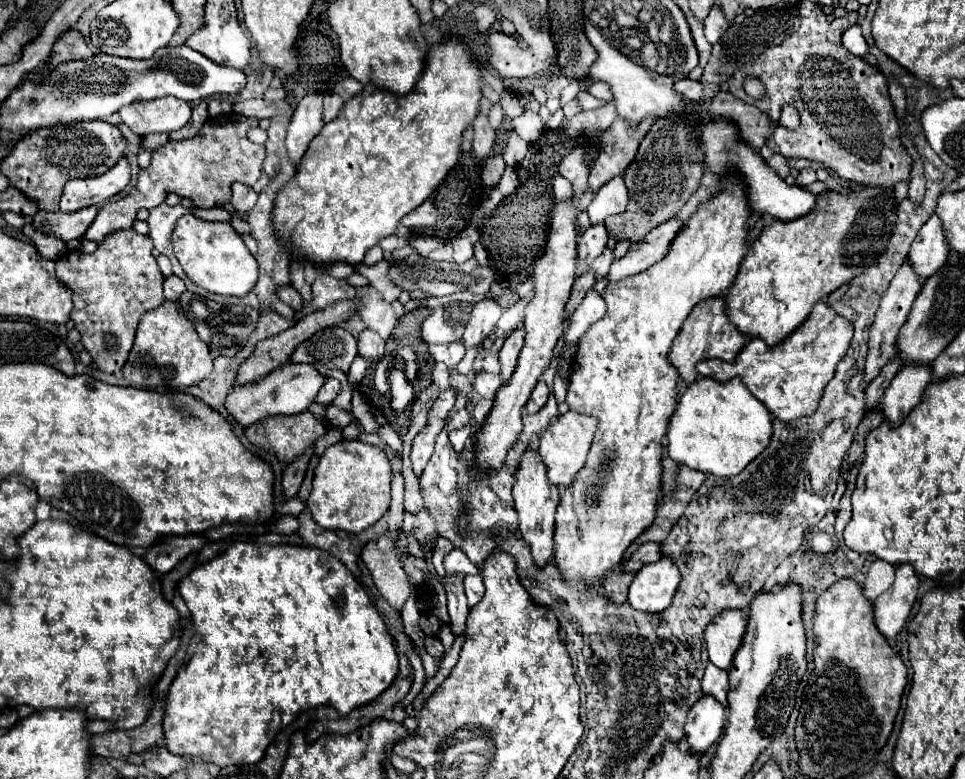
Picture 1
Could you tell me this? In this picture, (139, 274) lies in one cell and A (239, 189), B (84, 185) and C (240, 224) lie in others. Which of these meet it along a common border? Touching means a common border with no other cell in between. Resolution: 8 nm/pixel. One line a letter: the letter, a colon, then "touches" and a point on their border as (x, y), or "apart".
A: apart
B: apart
C: apart

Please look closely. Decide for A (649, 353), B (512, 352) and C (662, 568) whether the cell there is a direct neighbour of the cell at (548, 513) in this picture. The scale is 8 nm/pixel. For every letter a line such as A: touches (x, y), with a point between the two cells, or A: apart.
A: touches (555, 527)
B: apart
C: apart

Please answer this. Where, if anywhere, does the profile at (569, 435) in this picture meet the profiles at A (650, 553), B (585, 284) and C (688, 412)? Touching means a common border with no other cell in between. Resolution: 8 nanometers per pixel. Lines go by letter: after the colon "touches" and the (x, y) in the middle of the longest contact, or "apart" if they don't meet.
A: apart
B: apart
C: apart

